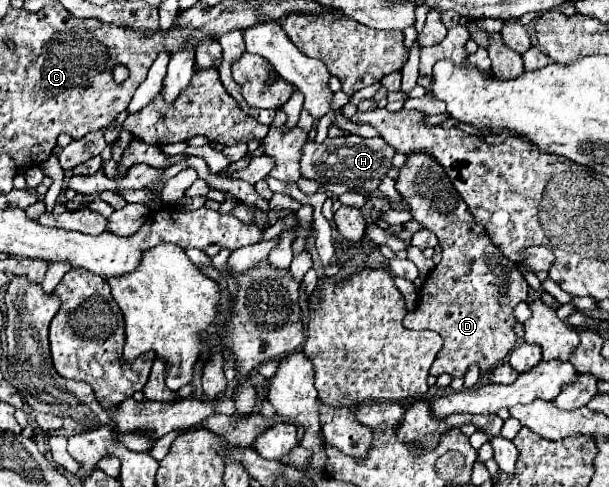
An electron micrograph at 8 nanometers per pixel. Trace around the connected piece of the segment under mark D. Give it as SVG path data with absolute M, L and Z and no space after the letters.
M424 152L408 154L408 160L400 168L400 174L396 178L396 190L400 192L404 202L408 202L414 220L418 220L424 228L432 230L442 246L442 262L426 276L420 288L418 304L404 316L402 324L408 330L434 330L442 336L444 344L436 356L436 362L430 366L430 376L440 376L440 364L444 364L444 372L452 378L462 378L470 364L478 364L482 374L486 374L490 368L496 368L496 364L500 364L516 344L516 334L512 332L512 326L516 324L514 308L516 304L526 302L528 284L518 272L516 264L506 260L502 252L494 248L486 230L474 222L474 216L470 214L466 202L454 190L452 180L434 156Z

